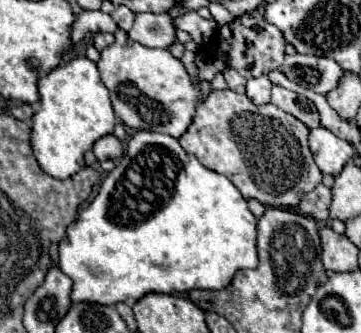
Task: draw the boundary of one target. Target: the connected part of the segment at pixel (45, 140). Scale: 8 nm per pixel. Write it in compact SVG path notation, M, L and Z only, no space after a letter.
M75 58L63 66L51 70L45 78L39 80L39 108L33 116L31 146L39 166L53 178L65 180L79 172L85 162L83 154L91 150L95 140L113 132L117 122L109 90L101 82L97 64L89 58Z

